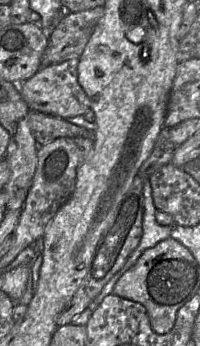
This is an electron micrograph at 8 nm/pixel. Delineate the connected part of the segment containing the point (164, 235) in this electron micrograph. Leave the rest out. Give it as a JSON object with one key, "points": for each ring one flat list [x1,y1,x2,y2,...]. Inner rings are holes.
{"points":[[149,180,145,181,144,194,144,216,143,216,143,233,138,247,131,253,124,266,119,272,124,273,131,268,140,255,147,249,154,247,162,240,168,239,172,227,161,226,156,221,156,208,153,202,152,190]]}

